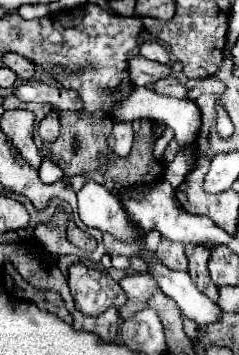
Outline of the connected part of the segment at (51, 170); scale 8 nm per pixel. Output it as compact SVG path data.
M44 158L39 170L39 177L46 184L53 184L63 177L63 172L51 160Z

